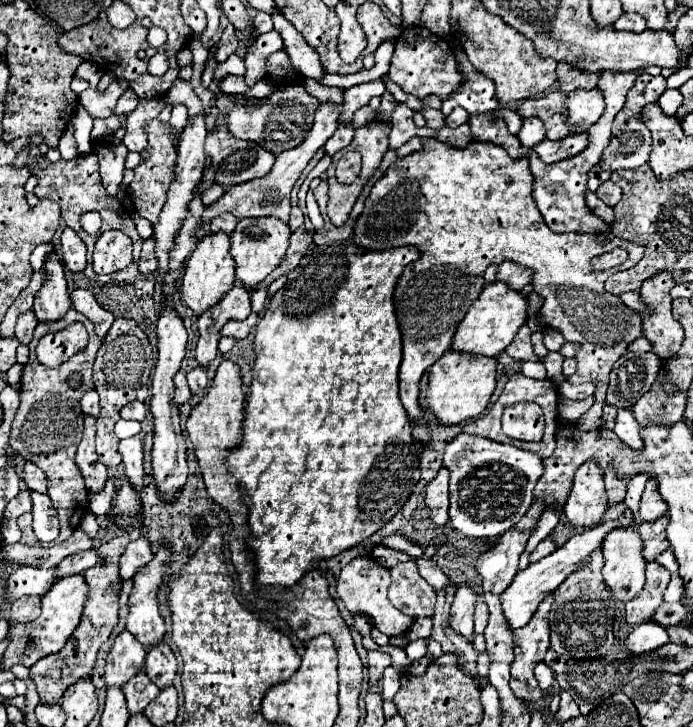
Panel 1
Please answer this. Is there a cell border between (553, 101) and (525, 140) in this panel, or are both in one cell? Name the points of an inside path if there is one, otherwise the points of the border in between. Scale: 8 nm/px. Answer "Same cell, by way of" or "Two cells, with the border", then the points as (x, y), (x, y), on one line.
Two cells, with the border (525, 119), (531, 118), (532, 116), (539, 118), (543, 122), (546, 133), (546, 139)

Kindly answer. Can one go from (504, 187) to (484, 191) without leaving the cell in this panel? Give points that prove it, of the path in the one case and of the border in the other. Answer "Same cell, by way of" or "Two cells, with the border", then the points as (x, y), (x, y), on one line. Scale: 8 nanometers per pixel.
Same cell, by way of (491, 180)

